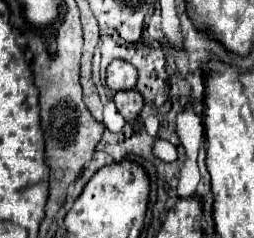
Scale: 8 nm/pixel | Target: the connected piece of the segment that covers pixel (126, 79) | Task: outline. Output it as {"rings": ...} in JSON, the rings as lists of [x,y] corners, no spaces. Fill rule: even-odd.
{"rings":[[[116,59],[108,65],[106,71],[106,85],[114,91],[122,91],[122,89],[134,89],[138,81],[138,71],[134,65],[130,65],[128,61]]]}

